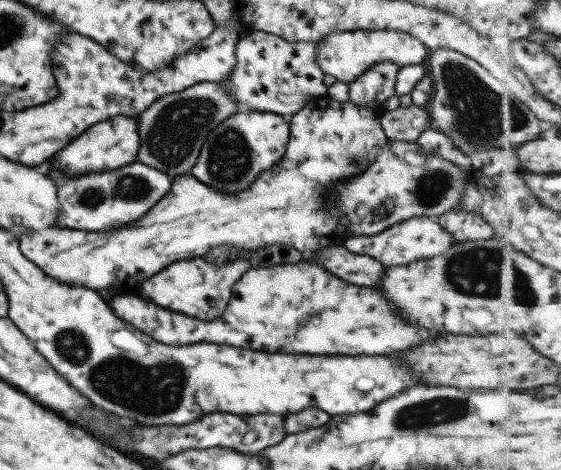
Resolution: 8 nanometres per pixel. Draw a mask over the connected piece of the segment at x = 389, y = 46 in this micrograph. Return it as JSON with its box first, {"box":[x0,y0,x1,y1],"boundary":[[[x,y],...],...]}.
{"box":[315,29,427,86],"boundary":[[[370,29],[332,32],[317,41],[315,62],[323,75],[330,75],[330,77],[334,77],[335,81],[339,81],[345,86],[361,76],[371,65],[381,61],[394,62],[398,67],[419,64],[426,57],[427,49],[416,38],[401,31]]]}

